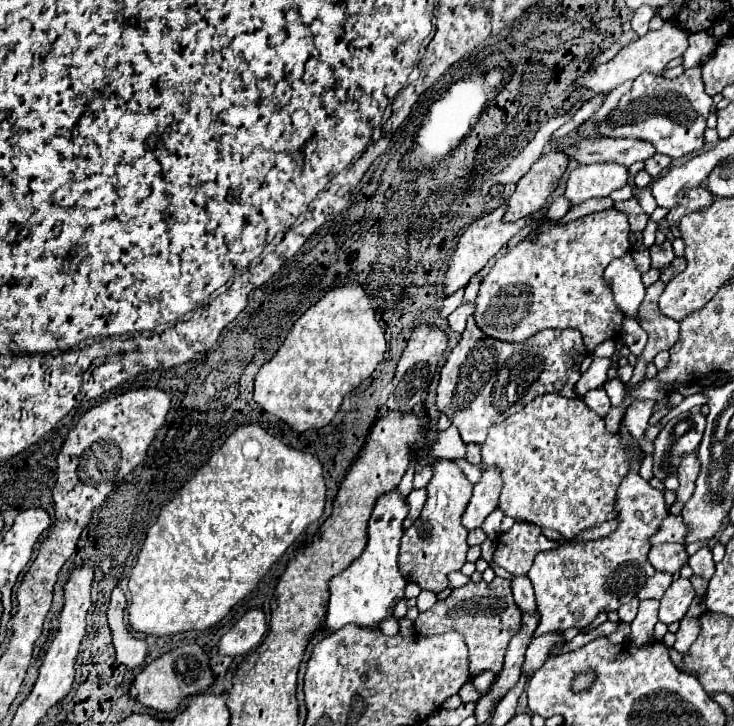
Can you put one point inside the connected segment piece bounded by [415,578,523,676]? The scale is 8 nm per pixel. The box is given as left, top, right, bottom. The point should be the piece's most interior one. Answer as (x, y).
(485, 614)

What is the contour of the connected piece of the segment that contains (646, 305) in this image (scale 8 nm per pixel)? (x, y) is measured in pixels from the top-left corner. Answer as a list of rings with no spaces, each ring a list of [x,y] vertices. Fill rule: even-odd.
[[[657,280],[655,284],[651,284],[647,288],[647,296],[645,296],[643,304],[639,306],[639,324],[647,332],[649,340],[647,340],[641,360],[635,366],[633,378],[627,384],[637,384],[639,380],[643,380],[645,364],[651,362],[657,352],[669,350],[679,340],[679,322],[663,316],[663,312],[659,310],[659,304],[657,304],[663,290],[665,290],[665,284],[661,280]]]

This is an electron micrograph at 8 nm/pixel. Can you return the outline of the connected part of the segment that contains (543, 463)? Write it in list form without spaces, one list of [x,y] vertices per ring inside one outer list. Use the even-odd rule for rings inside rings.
[[[555,394],[541,396],[539,400],[527,404],[521,412],[491,426],[481,454],[481,468],[491,464],[497,464],[501,468],[505,486],[501,490],[499,508],[515,520],[533,522],[541,528],[553,528],[561,532],[561,536],[567,540],[575,538],[583,530],[597,528],[609,518],[613,518],[615,492],[629,470],[621,440],[617,434],[607,436],[603,418],[599,418],[583,402],[583,398],[563,398]]]

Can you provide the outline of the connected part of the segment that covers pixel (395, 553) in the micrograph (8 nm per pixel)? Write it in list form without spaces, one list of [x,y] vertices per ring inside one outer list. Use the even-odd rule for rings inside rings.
[[[397,490],[383,494],[369,520],[369,542],[363,554],[341,574],[329,582],[329,604],[325,626],[335,632],[345,624],[357,624],[363,628],[379,628],[379,622],[393,616],[393,608],[405,598],[405,578],[399,574],[399,544],[403,536],[401,522],[405,520],[407,506]]]

